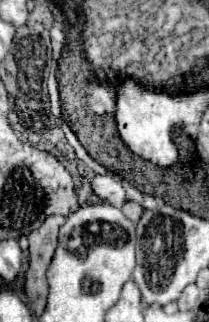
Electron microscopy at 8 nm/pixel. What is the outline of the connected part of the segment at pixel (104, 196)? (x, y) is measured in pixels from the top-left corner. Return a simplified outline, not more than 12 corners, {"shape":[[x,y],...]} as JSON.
{"shape":[[96,175],[92,189],[102,201],[124,205],[122,183],[112,175]]}

